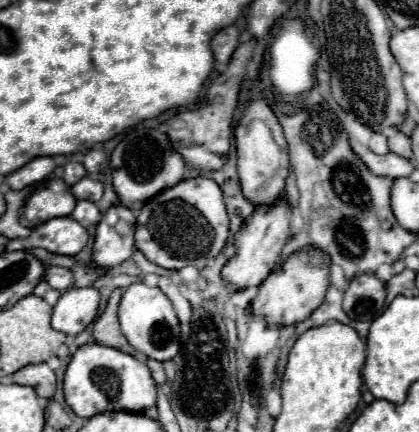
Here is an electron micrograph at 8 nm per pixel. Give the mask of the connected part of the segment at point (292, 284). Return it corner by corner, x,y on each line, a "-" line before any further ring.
314,247
296,251
294,255
290,255
288,261
284,261
280,265
278,271
272,271
268,275
268,279
260,285
258,295
252,301
252,313
256,317
264,317
268,327
296,325
296,323
304,321
324,301
326,289
330,285
328,271
330,271
330,259
326,253
322,253

